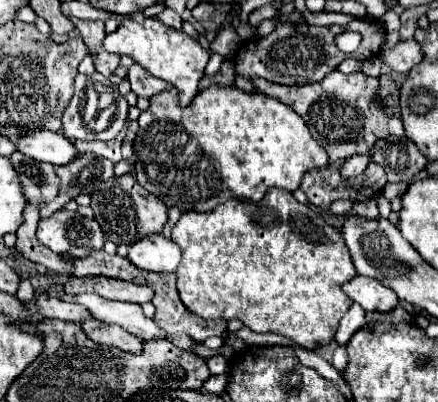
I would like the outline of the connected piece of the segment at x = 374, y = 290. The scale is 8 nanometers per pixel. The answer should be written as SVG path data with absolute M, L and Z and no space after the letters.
M359 275L355 279L351 279L351 281L347 281L343 285L343 291L351 297L351 301L359 303L365 311L389 313L399 303L393 289L381 287L377 281L365 279L365 277L359 277Z

